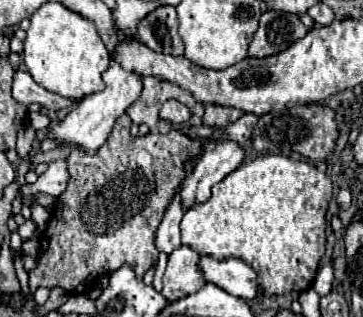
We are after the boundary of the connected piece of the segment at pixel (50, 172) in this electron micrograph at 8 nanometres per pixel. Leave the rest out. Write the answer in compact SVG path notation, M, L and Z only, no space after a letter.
M58 158L54 162L48 164L48 170L44 174L38 176L36 180L36 186L28 186L28 184L22 184L22 190L24 190L24 204L26 206L32 206L30 202L30 194L48 194L48 196L54 196L58 198L64 190L66 190L66 184L70 182L70 172L68 172L68 164L66 164L66 158Z

